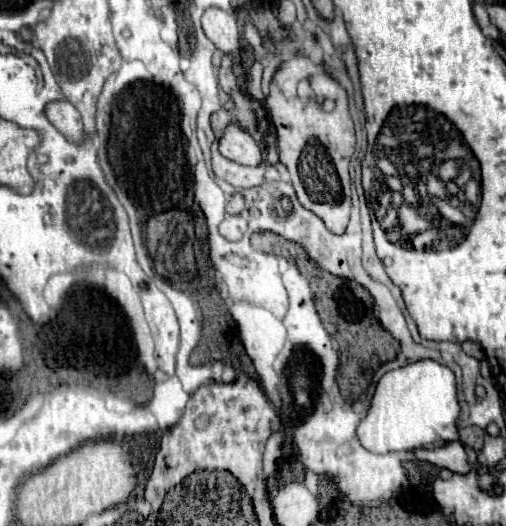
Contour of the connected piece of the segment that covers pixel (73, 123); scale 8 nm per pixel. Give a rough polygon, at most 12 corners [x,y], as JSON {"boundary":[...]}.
{"boundary":[[68,100],[44,108],[72,142],[84,140],[80,112]]}

